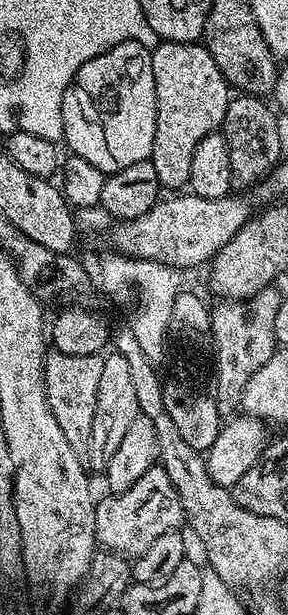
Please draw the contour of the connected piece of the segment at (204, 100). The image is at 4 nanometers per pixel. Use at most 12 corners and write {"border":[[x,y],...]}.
{"border":[[203,43],[151,49],[160,186],[189,182],[229,84]]}

